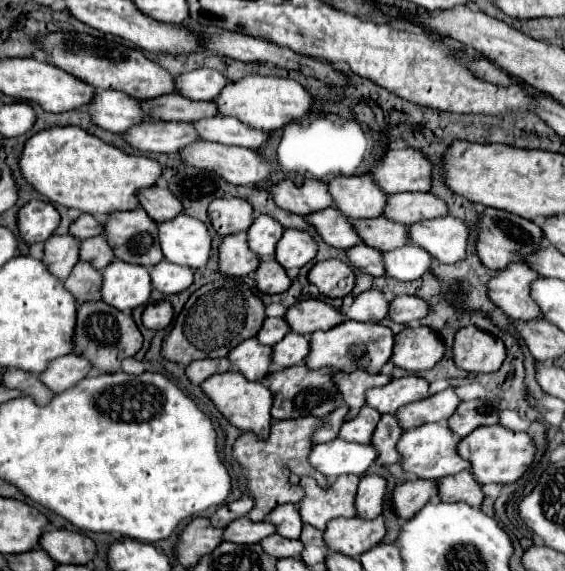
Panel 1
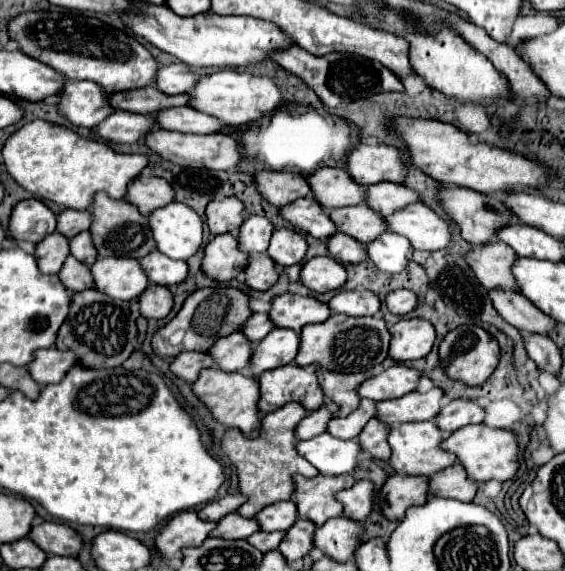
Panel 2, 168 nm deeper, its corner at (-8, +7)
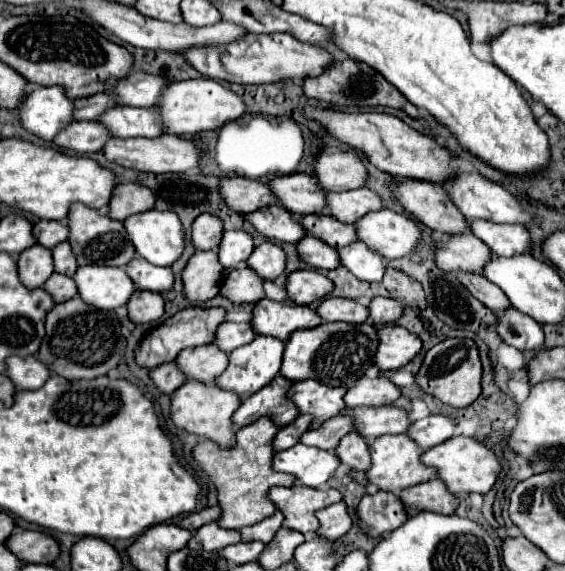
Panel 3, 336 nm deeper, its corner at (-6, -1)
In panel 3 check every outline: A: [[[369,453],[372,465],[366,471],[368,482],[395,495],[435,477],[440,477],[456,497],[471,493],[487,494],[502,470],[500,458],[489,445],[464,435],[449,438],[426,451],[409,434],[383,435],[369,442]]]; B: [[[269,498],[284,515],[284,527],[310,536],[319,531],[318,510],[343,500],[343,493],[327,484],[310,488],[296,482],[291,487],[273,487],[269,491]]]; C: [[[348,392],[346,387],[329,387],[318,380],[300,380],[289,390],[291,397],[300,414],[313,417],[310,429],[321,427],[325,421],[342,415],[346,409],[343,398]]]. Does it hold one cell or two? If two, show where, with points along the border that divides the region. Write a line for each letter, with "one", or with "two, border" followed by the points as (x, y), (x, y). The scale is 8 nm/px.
A: two, border (424, 451), (421, 454), (421, 460), (426, 465), (432, 466), (438, 476)
B: one
C: one

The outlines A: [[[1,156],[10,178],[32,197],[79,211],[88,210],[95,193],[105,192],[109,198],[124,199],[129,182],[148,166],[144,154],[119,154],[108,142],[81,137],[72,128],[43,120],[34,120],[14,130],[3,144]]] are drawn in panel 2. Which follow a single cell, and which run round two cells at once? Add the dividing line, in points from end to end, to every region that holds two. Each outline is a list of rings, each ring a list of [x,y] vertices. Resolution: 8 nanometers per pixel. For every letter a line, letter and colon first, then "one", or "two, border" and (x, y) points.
A: one

